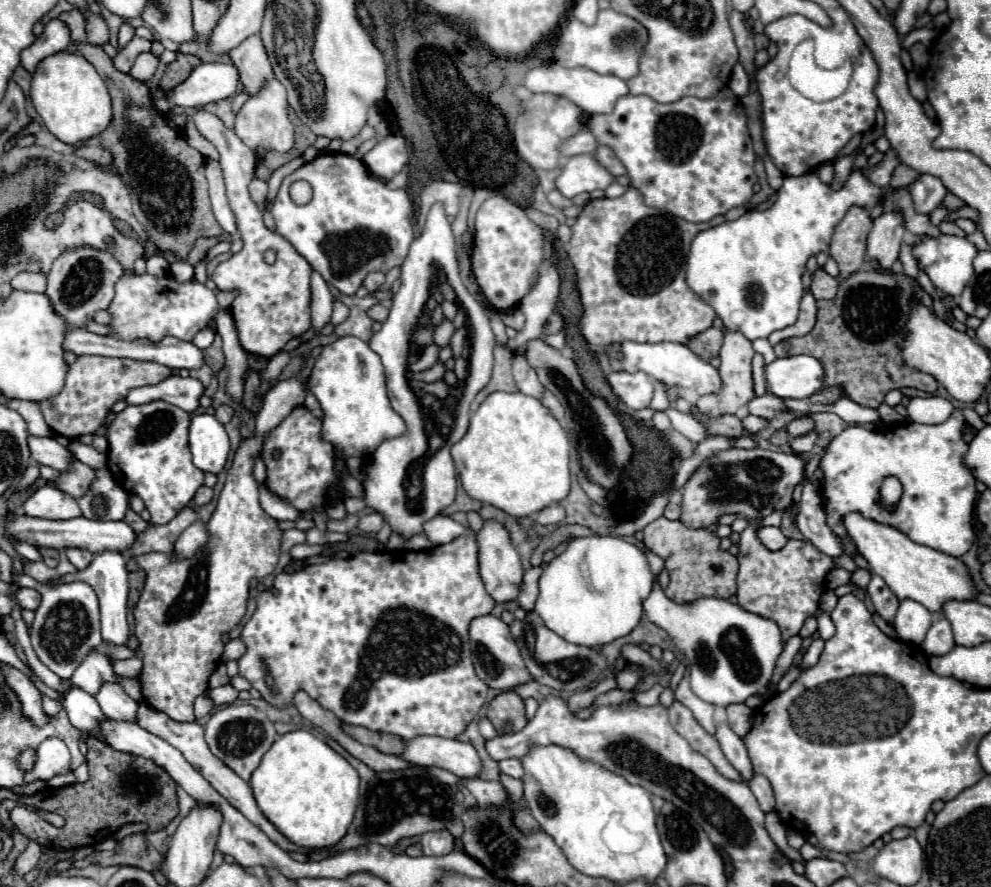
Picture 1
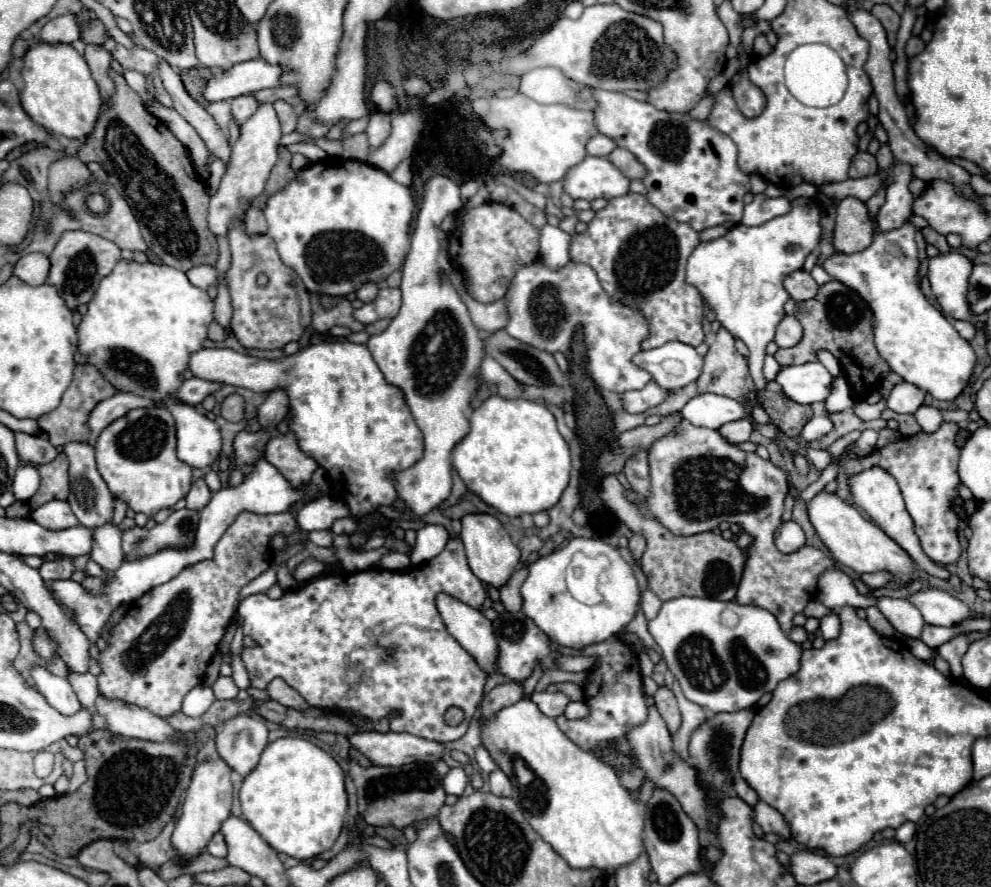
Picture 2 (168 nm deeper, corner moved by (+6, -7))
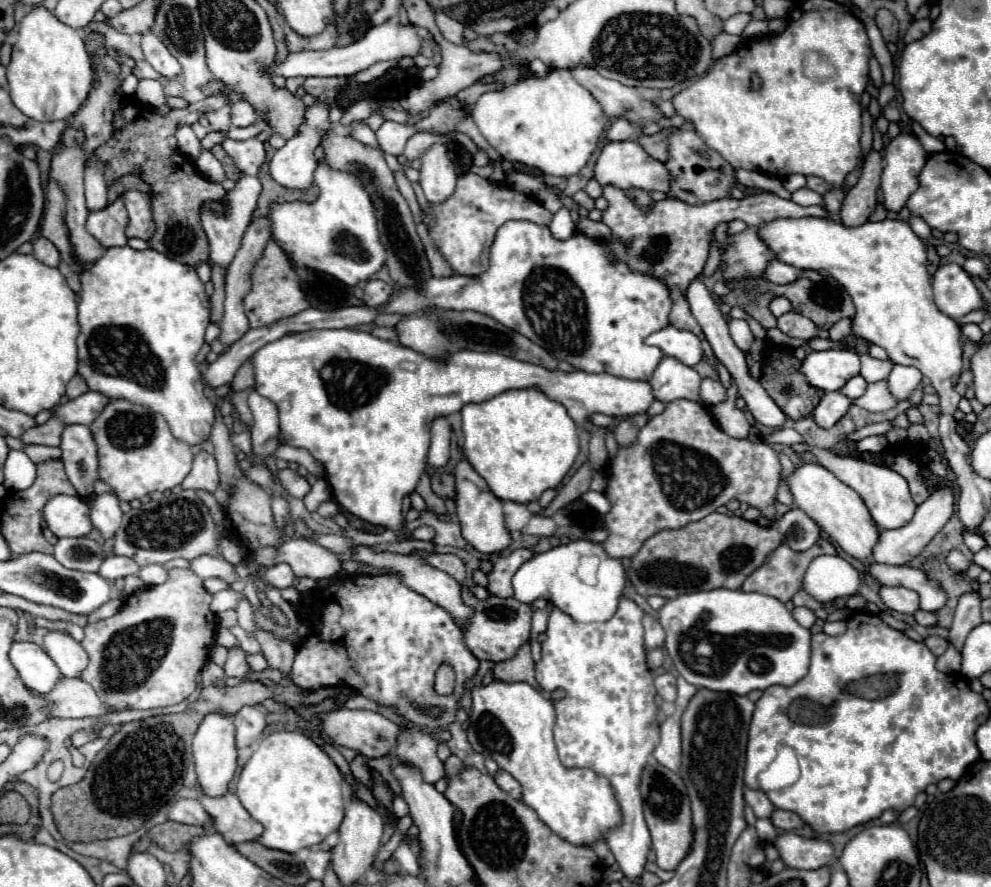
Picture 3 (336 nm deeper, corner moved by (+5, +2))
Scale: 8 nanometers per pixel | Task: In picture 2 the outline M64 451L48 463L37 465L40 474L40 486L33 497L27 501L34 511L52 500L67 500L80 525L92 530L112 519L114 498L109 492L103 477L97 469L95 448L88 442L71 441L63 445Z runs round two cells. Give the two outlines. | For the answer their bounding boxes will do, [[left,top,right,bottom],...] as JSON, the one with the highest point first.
[[63,441,115,530],[27,452,70,511]]

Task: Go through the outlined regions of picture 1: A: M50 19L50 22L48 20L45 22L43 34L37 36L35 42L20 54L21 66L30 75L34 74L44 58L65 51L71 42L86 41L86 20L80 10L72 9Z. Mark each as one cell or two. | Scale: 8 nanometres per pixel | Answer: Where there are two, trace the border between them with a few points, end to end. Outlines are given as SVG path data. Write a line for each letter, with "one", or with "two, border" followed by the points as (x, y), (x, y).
A: two, border (56, 19), (66, 27), (71, 41)

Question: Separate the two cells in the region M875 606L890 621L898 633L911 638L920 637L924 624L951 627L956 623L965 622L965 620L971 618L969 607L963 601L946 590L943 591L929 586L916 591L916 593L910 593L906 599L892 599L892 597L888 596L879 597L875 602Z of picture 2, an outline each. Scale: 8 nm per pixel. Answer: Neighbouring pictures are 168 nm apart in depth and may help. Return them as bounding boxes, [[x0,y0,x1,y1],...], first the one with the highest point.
[[906,586,971,627],[875,596,924,638]]

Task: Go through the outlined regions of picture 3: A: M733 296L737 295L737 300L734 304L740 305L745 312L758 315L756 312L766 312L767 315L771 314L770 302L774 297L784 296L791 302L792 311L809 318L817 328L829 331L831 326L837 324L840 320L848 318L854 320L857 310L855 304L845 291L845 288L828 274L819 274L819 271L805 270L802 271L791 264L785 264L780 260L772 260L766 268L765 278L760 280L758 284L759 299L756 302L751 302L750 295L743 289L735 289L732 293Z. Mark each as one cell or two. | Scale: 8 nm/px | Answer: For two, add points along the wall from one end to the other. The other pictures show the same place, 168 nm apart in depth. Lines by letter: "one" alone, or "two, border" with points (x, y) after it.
A: two, border (802, 271), (796, 279), (789, 283), (778, 284), (764, 278)

